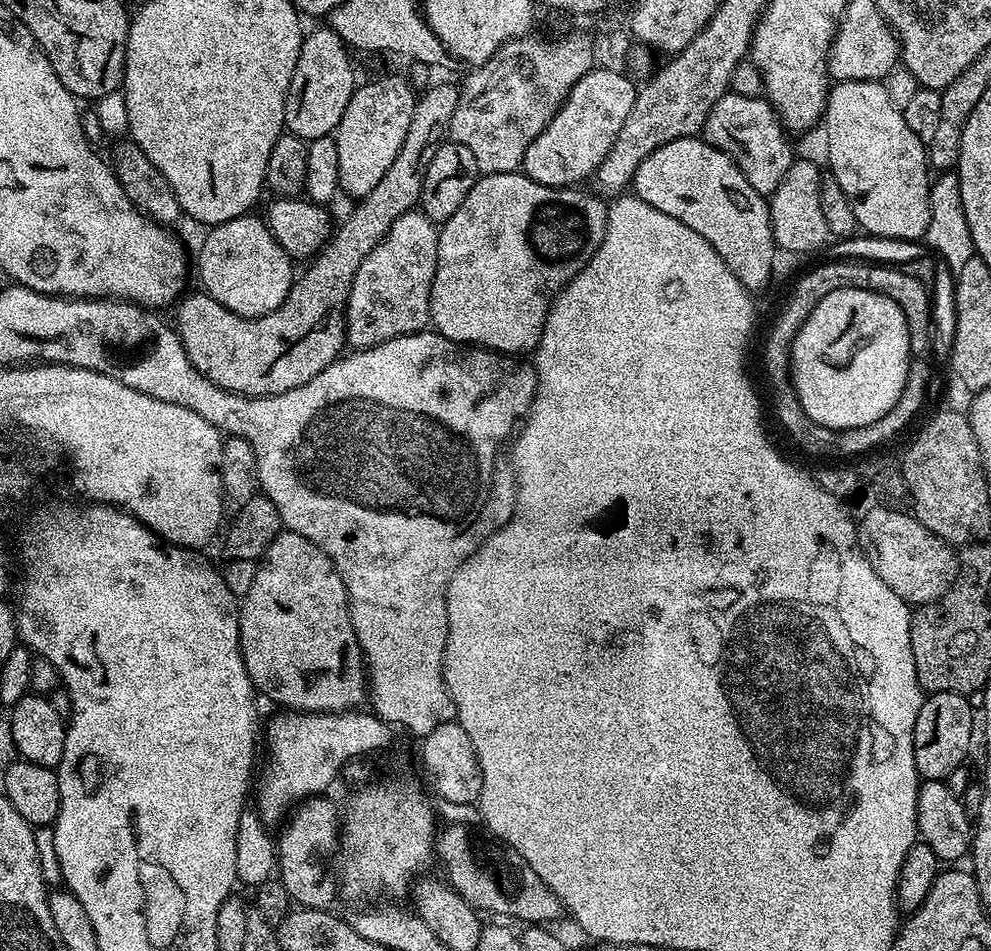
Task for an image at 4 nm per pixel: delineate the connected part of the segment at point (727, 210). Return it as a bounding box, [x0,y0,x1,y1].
[631,136,778,294]

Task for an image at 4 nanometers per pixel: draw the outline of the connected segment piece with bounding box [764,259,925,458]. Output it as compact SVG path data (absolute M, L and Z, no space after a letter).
M837 259L835 262L825 262L817 268L809 270L805 276L800 276L796 280L796 285L792 288L792 293L788 296L788 301L784 304L784 309L776 316L776 321L772 324L772 329L768 332L768 341L764 344L764 368L768 371L768 380L772 383L772 400L776 403L776 416L780 419L782 427L788 431L788 436L800 448L805 448L807 455L814 458L817 452L857 452L857 449L868 448L868 445L876 444L877 440L883 440L886 436L891 436L892 432L900 428L908 416L915 412L916 405L920 402L920 393L923 392L925 369L921 366L909 363L908 377L904 383L902 394L898 402L894 402L892 409L878 422L870 422L861 428L846 428L837 430L818 426L802 410L798 402L798 394L792 385L792 374L790 371L790 357L792 355L792 343L806 318L810 318L810 310L826 298L834 290L843 288L857 288L866 290L866 286L876 286L880 280L876 280L876 274L870 274L870 263L861 262L857 259Z

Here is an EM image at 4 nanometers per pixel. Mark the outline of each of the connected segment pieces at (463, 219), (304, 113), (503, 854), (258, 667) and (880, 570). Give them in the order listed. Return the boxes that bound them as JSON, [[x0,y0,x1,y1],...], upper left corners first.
[[430,170,608,354],[284,26,358,142],[434,824,565,926],[240,530,369,712],[858,506,953,606]]

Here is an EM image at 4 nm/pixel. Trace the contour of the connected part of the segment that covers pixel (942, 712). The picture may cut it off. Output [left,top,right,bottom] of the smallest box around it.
[914,692,972,781]

